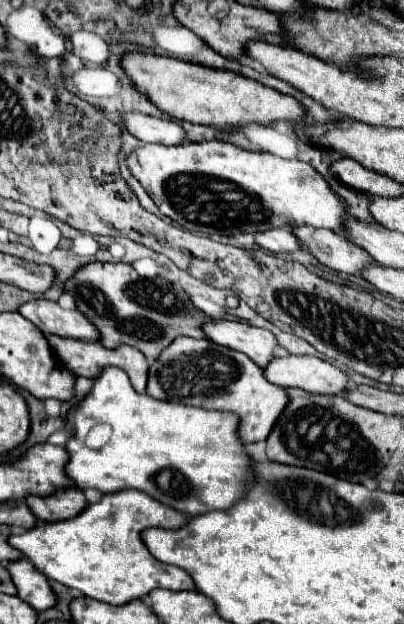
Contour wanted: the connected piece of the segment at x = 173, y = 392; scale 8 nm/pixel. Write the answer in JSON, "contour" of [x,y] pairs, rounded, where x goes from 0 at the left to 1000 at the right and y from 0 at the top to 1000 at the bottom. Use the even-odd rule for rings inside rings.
{"contour":[[[441,540],[411,556],[396,575],[371,588],[366,633],[401,643],[574,659],[594,665],[594,700],[604,710],[658,707],[688,662],[708,652],[708,623],[658,611],[653,595],[609,569],[505,543]]]}

